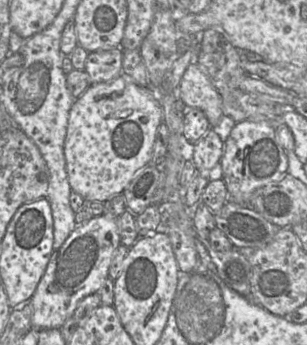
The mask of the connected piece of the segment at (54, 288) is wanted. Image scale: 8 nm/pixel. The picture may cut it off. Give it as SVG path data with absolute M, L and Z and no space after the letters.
M102 214L77 225L63 245L54 250L47 268L31 298L33 305L32 326L38 329L61 328L73 316L78 303L87 295L98 293L105 279L120 242L119 217Z

